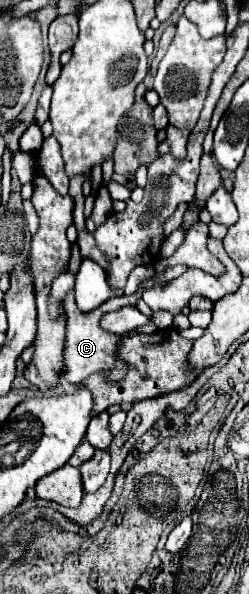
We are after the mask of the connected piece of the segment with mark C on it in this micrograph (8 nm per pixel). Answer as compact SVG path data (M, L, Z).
M178 264L169 267L164 274L155 275L152 279L143 283L139 290L131 296L119 296L119 298L111 298L103 304L103 308L97 308L97 310L91 310L91 312L79 312L79 308L75 306L75 298L73 298L73 292L65 298L65 322L67 322L67 330L65 330L65 350L63 350L63 370L61 370L61 376L65 380L69 380L71 384L81 384L87 376L91 376L93 372L99 372L99 370L111 370L111 376L115 376L115 380L119 376L123 376L123 370L117 362L117 358L113 356L115 354L115 346L119 344L119 336L113 336L113 334L107 334L99 328L99 318L105 314L105 312L111 312L111 310L119 310L123 306L131 306L131 304L137 304L141 300L141 292L146 288L152 287L156 283L167 283L187 270L187 266Z

